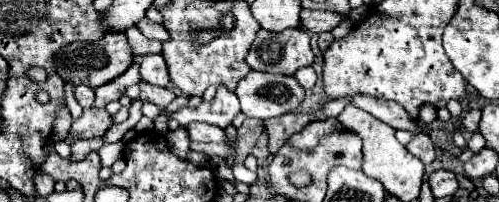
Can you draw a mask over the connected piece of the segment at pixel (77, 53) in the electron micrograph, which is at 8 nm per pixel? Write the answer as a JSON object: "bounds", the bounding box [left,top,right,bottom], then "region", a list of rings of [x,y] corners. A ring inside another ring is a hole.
{"bounds":[55,33,135,89],"region":[[[109,33],[101,41],[95,41],[95,43],[77,41],[77,43],[69,43],[65,49],[59,49],[59,53],[55,53],[55,69],[63,77],[65,83],[89,85],[91,89],[97,89],[97,87],[113,81],[121,73],[125,73],[127,67],[133,63],[133,59],[135,57],[131,53],[125,33]]]}

